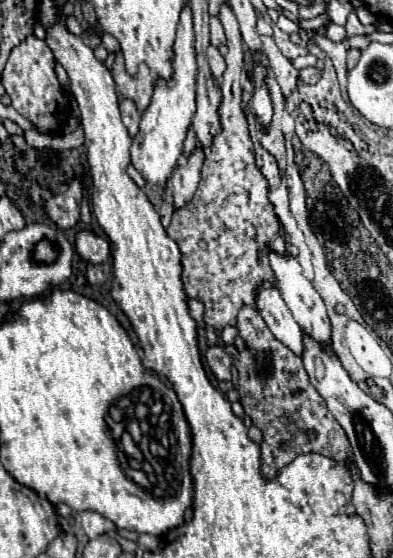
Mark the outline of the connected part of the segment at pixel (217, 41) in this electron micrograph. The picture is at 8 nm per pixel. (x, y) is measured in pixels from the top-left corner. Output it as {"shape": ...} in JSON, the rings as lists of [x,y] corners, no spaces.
{"shape":[[[210,17],[210,43],[214,47],[226,44],[224,28],[218,17]]]}

